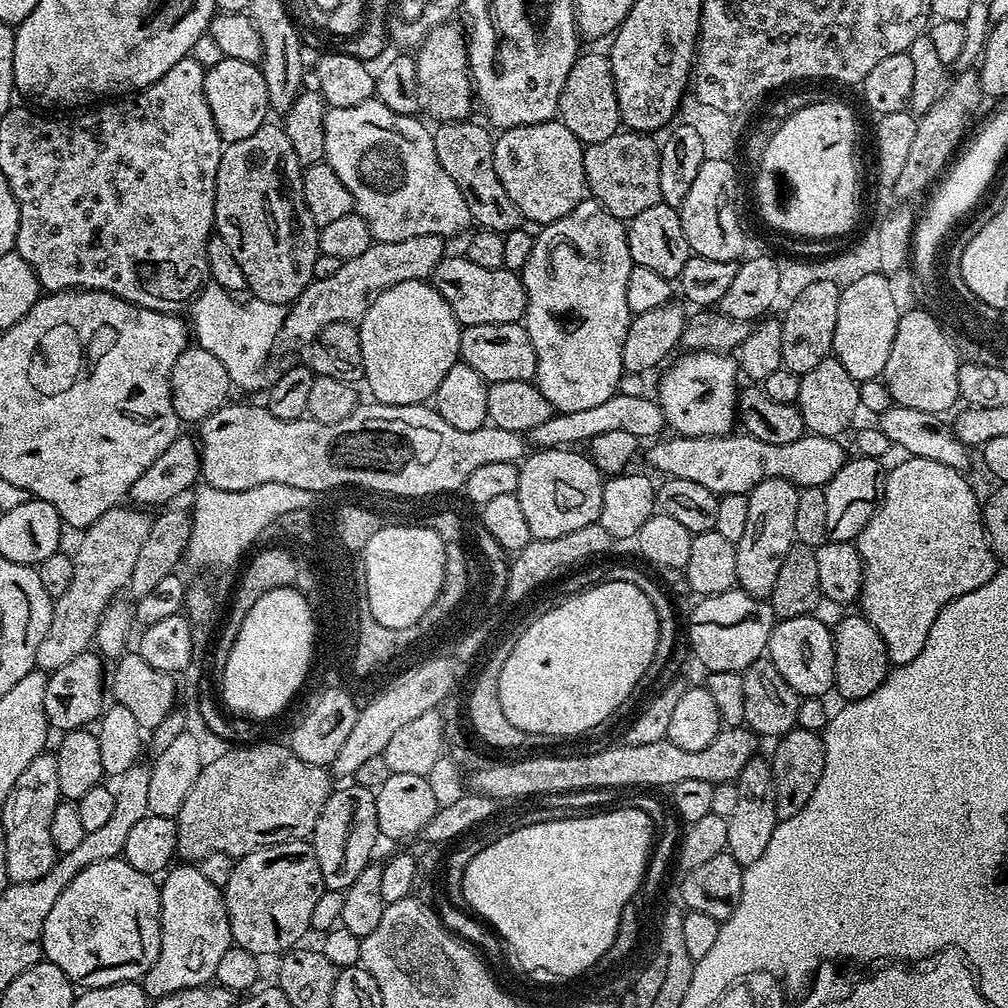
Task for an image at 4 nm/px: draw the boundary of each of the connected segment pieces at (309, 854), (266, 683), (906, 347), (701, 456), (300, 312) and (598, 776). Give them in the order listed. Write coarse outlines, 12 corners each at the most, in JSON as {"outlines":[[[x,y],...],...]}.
{"outlines":[[[308,840],[255,848],[222,889],[235,947],[275,957],[326,891]],[[272,588],[242,622],[218,684],[267,722],[308,664],[311,610]],[[931,312],[900,317],[882,379],[896,404],[948,414],[961,357]],[[747,434],[657,439],[648,464],[715,496],[770,478],[797,488],[830,482],[839,439]],[[445,237],[374,242],[284,314],[280,340],[307,346],[356,322],[382,290],[428,280]],[[751,729],[703,750],[667,738],[572,756],[532,754],[472,776],[481,796],[737,781]]]}

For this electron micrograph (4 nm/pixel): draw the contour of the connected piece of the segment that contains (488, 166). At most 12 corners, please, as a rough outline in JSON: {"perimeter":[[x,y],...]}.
{"perimeter":[[437,123],[434,154],[475,223],[512,232],[524,215],[494,170],[493,133]]}

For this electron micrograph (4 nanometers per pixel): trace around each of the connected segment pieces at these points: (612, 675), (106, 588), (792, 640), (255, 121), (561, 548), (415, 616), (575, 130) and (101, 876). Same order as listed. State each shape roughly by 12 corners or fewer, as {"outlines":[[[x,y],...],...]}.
{"outlines":[[[584,588],[519,633],[498,678],[528,736],[591,733],[638,688],[658,614]],[[106,510],[71,553],[36,668],[57,672],[89,651],[127,589],[153,517]],[[773,623],[767,659],[803,697],[834,688],[832,628]],[[225,56],[204,74],[204,93],[225,144],[269,119],[266,81]],[[599,522],[532,540],[509,565],[505,601],[614,546]],[[407,522],[365,548],[370,610],[409,627],[438,598],[445,537]],[[577,56],[560,123],[585,146],[622,128],[612,61]],[[86,866],[40,947],[73,985],[137,981],[160,953],[157,881]]]}

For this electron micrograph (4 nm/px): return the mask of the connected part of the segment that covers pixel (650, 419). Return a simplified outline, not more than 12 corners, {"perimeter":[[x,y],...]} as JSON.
{"perimeter":[[617,391],[599,406],[556,412],[526,436],[540,450],[627,430],[656,438],[659,403]]}

